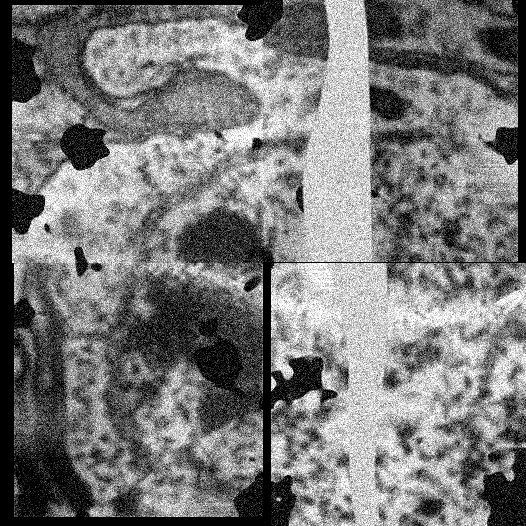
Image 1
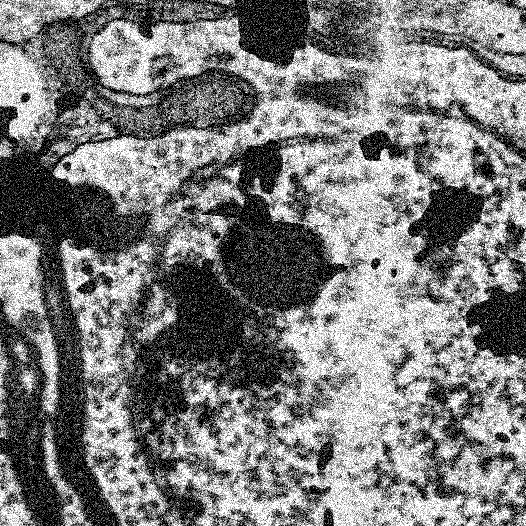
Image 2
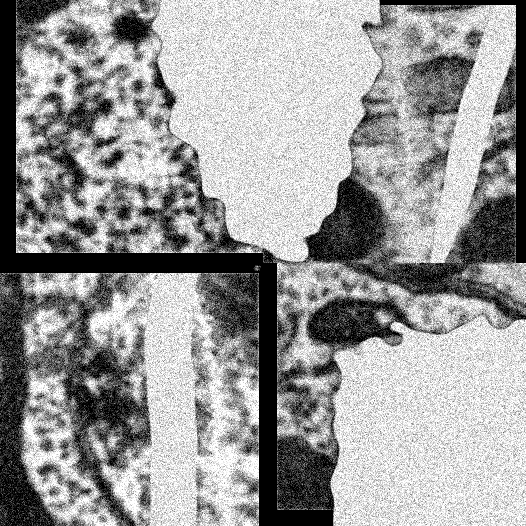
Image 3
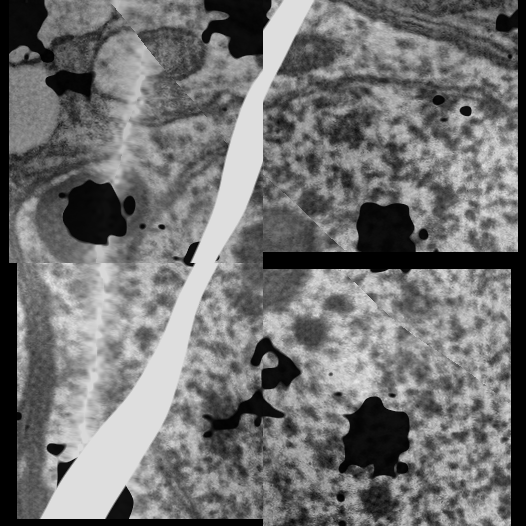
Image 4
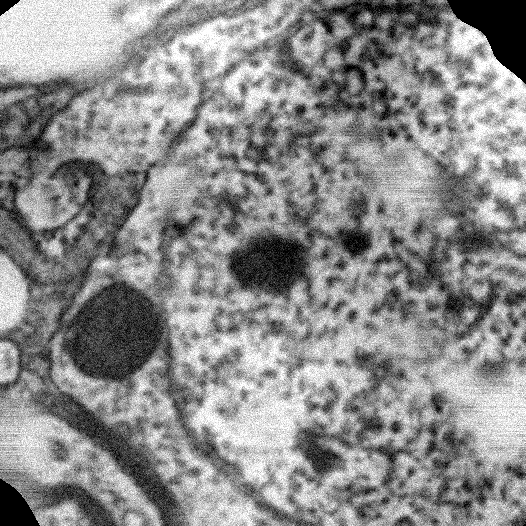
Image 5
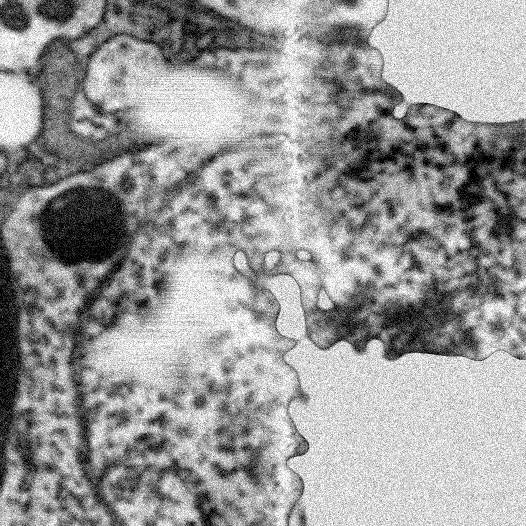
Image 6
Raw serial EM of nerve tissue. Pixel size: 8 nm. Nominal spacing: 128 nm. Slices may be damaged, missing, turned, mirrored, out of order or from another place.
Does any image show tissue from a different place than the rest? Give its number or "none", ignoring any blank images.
none

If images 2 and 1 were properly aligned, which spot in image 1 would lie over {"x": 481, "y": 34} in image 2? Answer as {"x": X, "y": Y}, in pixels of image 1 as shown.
{"x": 482, "y": 54}

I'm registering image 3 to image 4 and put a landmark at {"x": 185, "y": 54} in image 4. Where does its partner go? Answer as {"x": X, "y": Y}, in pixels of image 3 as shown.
{"x": 449, "y": 88}

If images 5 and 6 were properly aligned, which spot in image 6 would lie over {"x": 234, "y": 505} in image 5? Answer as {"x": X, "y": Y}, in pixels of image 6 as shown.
{"x": 69, "y": 431}

